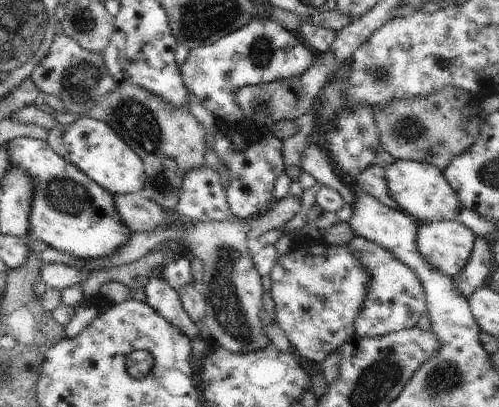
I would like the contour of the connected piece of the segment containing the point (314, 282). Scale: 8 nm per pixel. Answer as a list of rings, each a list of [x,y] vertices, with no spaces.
[[[317,238],[305,239],[303,249],[291,247],[287,255],[274,259],[269,273],[272,279],[270,291],[275,302],[276,322],[302,357],[313,363],[321,363],[330,353],[337,350],[338,346],[353,337],[354,321],[366,298],[372,275],[361,260],[358,264],[356,257],[348,250],[348,245],[335,246],[323,241],[319,255]]]

